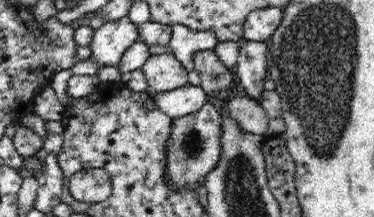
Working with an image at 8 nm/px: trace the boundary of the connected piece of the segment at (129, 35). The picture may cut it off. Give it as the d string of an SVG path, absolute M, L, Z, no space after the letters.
M125 16L117 21L105 22L95 30L88 47L89 59L94 62L96 71L117 66L127 48L140 40L140 28Z

